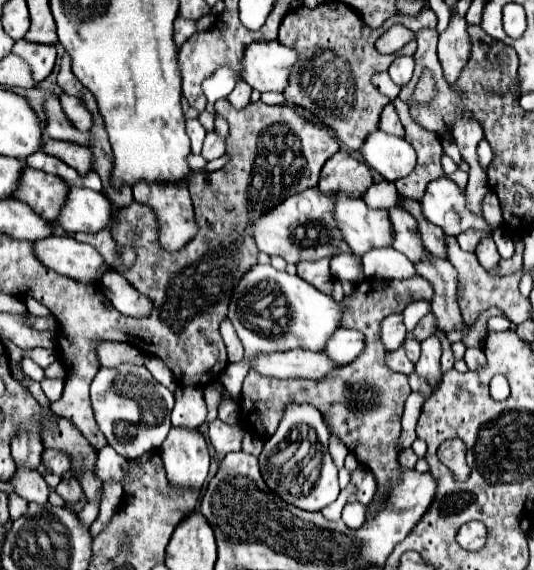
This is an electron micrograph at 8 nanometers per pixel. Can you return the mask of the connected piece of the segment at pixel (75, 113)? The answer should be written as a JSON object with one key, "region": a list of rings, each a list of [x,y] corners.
{"region":[[[61,95],[61,107],[63,107],[63,113],[67,115],[67,119],[71,121],[71,125],[73,125],[77,131],[89,131],[89,129],[91,129],[93,117],[91,117],[91,113],[85,109],[85,105],[83,105],[81,99],[69,97],[69,95]]]}

